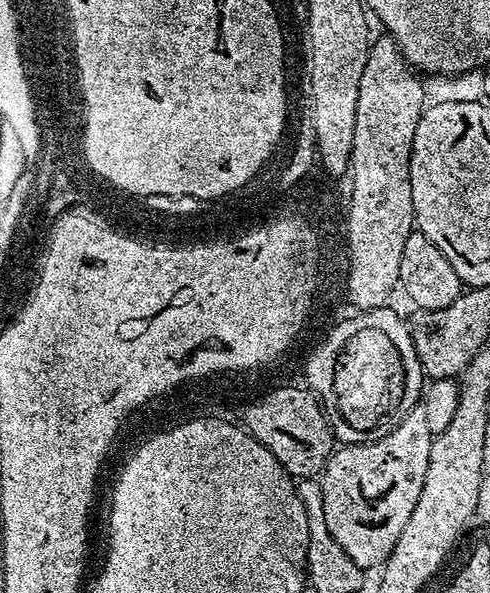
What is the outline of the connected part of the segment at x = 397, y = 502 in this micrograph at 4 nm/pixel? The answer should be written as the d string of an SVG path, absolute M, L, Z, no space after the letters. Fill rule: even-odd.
M419 407L404 418L400 427L384 435L384 439L363 445L342 445L335 448L327 459L320 473L324 523L328 523L332 539L340 543L348 559L352 559L352 563L359 565L362 570L370 571L373 565L381 567L386 564L392 547L396 547L396 539L400 539L400 531L404 531L412 511L416 511L416 499L420 499L420 491L424 491L424 475L428 475L431 440L432 434L428 431L424 411Z

